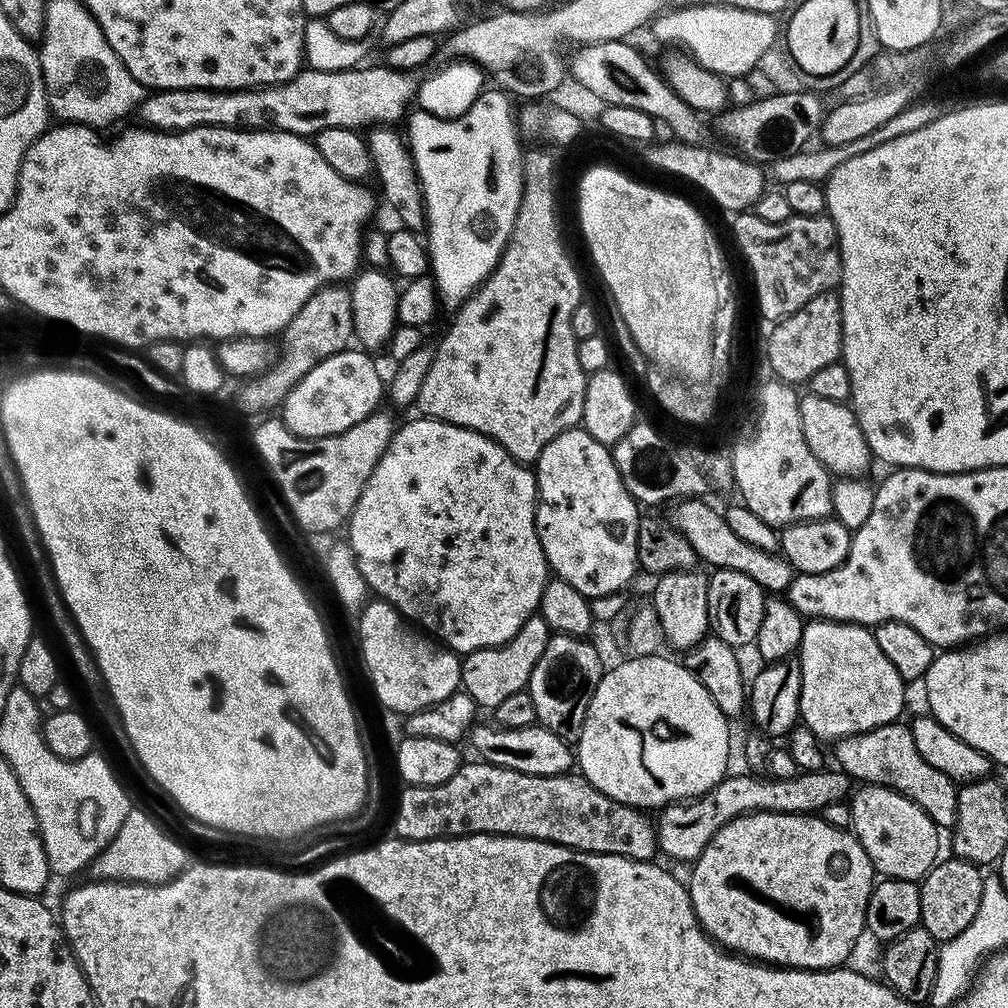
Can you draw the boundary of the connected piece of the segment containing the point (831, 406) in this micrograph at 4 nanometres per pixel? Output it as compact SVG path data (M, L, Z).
M804 394L800 396L800 417L806 446L810 446L814 458L818 458L818 462L822 462L829 473L840 478L860 478L865 475L864 471L867 470L868 463L873 463L874 457L858 426L856 413L848 404Z

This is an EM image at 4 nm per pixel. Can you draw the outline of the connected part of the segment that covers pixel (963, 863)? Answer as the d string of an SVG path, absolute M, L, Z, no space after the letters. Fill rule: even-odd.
M951 858L941 859L932 865L930 871L919 881L920 886L920 923L938 942L953 940L974 922L974 914L978 911L982 899L985 877L981 869L968 860Z

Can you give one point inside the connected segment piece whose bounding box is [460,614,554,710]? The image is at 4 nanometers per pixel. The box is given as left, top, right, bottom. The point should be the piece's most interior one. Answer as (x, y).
(489, 675)

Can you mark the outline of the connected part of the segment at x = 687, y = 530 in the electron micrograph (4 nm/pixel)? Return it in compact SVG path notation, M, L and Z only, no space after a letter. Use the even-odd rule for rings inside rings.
M700 498L679 501L675 505L676 513L672 516L673 521L671 520L676 531L683 534L686 542L690 542L690 546L694 546L697 557L703 563L705 560L706 563L712 564L713 569L729 568L746 574L746 578L754 578L754 582L758 582L758 586L762 586L765 593L787 593L789 586L792 585L794 569L783 555L758 550L758 546L750 546L750 542L742 542L742 538L738 538L738 534L730 530L727 519L721 513L719 516L710 505L703 504L704 502Z

